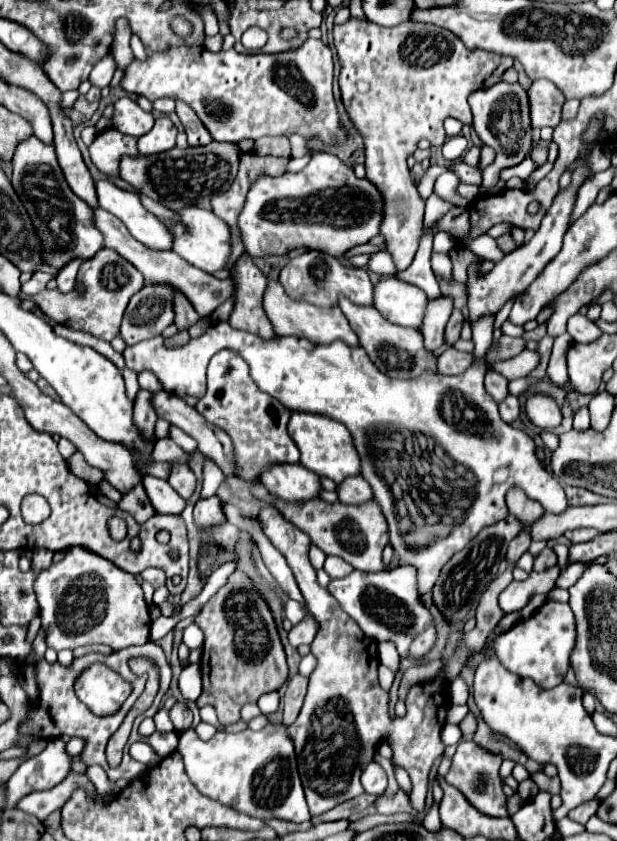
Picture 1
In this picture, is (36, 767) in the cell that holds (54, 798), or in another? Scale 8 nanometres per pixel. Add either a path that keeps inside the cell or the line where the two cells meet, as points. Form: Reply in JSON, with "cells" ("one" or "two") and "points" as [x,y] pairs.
{"cells":"two","points":[[16,808],[17,803],[23,797],[29,795],[29,793],[52,789],[61,781],[64,781],[65,777],[68,777],[70,773]]}

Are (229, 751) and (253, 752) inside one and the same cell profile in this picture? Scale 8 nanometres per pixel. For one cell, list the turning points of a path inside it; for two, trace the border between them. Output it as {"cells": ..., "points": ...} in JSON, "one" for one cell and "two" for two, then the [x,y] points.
{"cells":"one","points":[[241,750]]}

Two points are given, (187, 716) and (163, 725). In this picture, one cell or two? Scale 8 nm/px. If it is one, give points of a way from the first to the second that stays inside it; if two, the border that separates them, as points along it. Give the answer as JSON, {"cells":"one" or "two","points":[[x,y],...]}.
{"cells":"two","points":[[174,732],[173,722],[170,718],[170,711],[173,708],[173,705],[175,705],[178,702]]}

